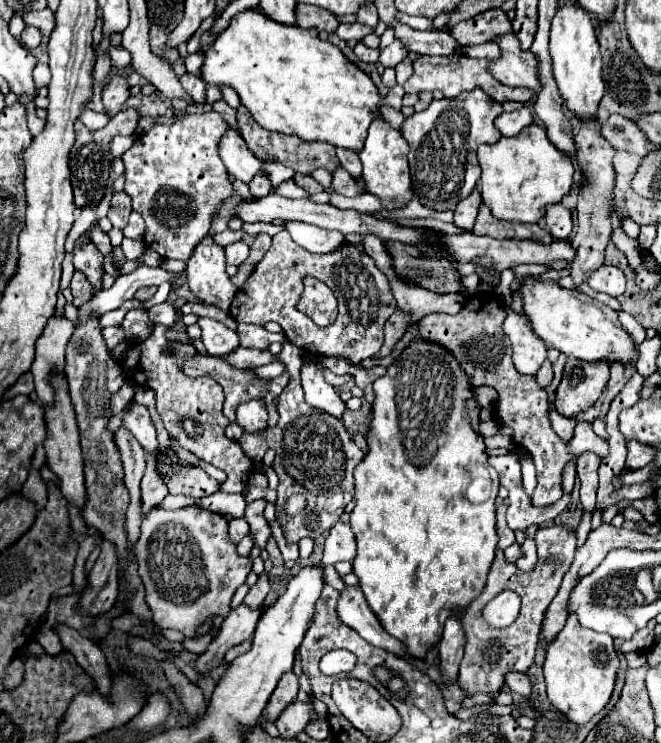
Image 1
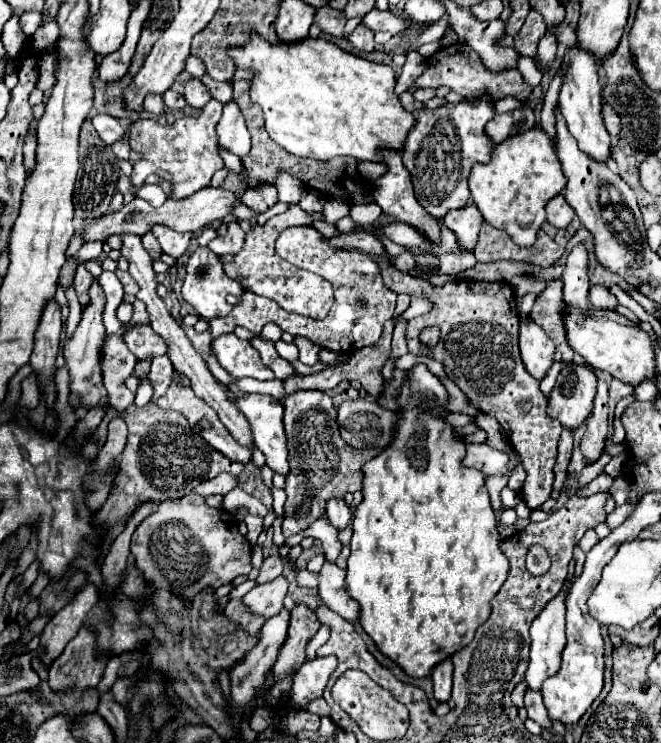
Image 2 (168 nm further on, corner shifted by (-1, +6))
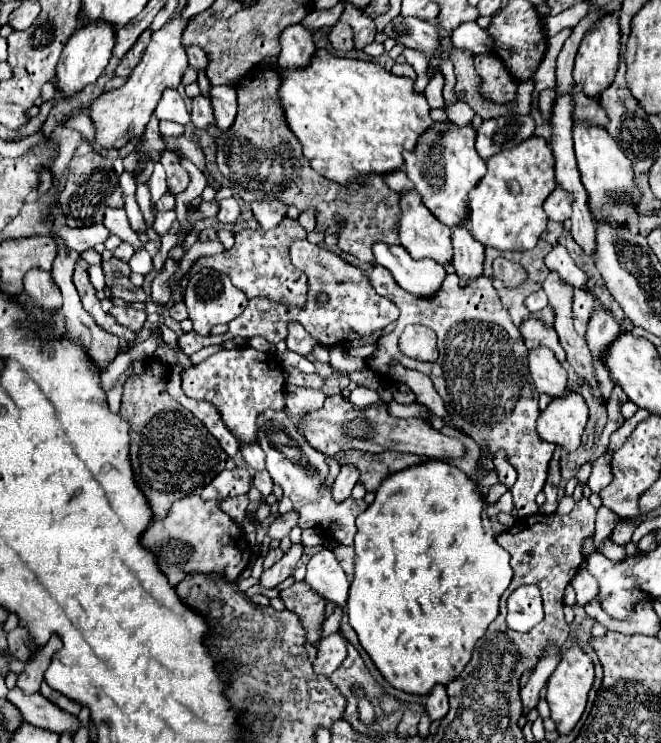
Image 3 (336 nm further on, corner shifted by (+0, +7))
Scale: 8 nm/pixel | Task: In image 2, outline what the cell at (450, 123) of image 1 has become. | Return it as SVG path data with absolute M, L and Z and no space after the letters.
M471 96L457 104L447 102L445 106L439 106L435 110L429 108L415 110L413 116L415 126L411 128L411 134L407 134L407 142L403 148L403 164L411 172L415 196L431 216L435 218L443 216L445 226L457 234L459 246L463 250L473 252L483 216L479 216L475 204L465 206L471 196L467 178L471 164L475 162L485 164L489 160L491 148L495 146L491 144L491 138L485 134L485 124L495 116L495 100L491 100L491 96Z

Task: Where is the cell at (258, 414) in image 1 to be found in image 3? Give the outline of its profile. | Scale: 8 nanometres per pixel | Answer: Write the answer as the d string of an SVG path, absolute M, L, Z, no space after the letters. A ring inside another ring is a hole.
M266 411L258 417L258 439L260 447L266 453L266 469L276 485L282 487L282 499L278 501L278 511L294 511L298 513L298 525L302 529L323 528L328 530L340 545L354 545L356 525L354 519L368 509L368 503L364 499L344 499L342 503L336 503L332 499L332 489L326 487L326 491L320 487L328 477L328 463L326 457L318 451L314 451L306 439L296 431L296 423L286 415L286 411ZM282 433L282 439L280 435ZM278 435L278 437L274 437ZM286 437L286 439L284 439ZM312 467L312 471L310 471ZM329 528L329 529L327 529Z

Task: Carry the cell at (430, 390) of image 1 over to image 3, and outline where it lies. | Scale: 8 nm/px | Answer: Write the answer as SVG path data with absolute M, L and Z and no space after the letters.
M428 461L428 463L422 463L418 467L410 467L410 469L400 471L400 473L390 475L378 487L374 503L364 513L358 515L356 527L358 527L356 543L354 543L354 547L356 547L356 573L354 573L354 579L350 585L350 595L348 595L348 605L346 605L350 625L356 631L362 649L370 655L370 659L374 661L374 665L382 673L382 677L394 689L400 689L400 691L410 693L410 695L428 695L432 691L426 697L426 713L428 713L430 721L442 719L448 711L448 697L446 697L444 685L458 679L458 675L464 671L466 663L472 659L472 653L474 653L478 639L486 633L488 625L498 617L500 597L508 589L512 575L514 575L514 571L510 567L510 553L504 551L494 539L494 529L492 529L492 523L486 515L486 501L476 483L470 481L466 477L466 473L462 473L458 467L452 467L452 465L442 463L442 461Z

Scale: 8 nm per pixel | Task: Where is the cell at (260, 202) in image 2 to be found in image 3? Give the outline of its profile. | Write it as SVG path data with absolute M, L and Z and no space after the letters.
M260 201L252 203L254 219L260 223L262 229L274 229L284 217L286 217L286 207L280 201Z

